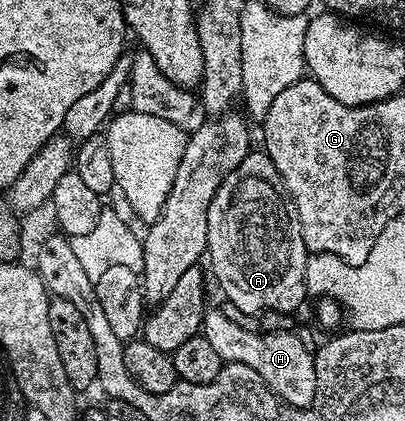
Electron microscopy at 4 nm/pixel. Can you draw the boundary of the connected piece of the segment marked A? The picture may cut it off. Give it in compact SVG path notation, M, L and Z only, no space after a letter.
M254 149L249 152L248 155L244 157L240 165L236 165L234 169L227 173L227 176L224 177L223 183L220 185L220 189L217 193L212 197L212 205L208 205L208 235L206 237L206 249L204 252L205 258L208 260L210 258L210 271L209 274L212 276L214 274L214 279L218 282L218 287L223 291L226 296L224 296L225 302L231 303L232 305L236 305L236 309L244 309L244 313L248 313L249 315L258 315L264 311L284 311L287 313L297 312L297 307L301 305L305 299L308 299L308 292L306 290L306 260L308 258L308 252L306 249L306 242L304 241L304 237L302 236L302 230L300 229L300 221L298 220L298 214L294 212L294 202L290 200L289 195L286 193L286 187L282 184L282 178L278 176L278 170L275 169L273 161L270 159L269 155L263 153L261 150Z

